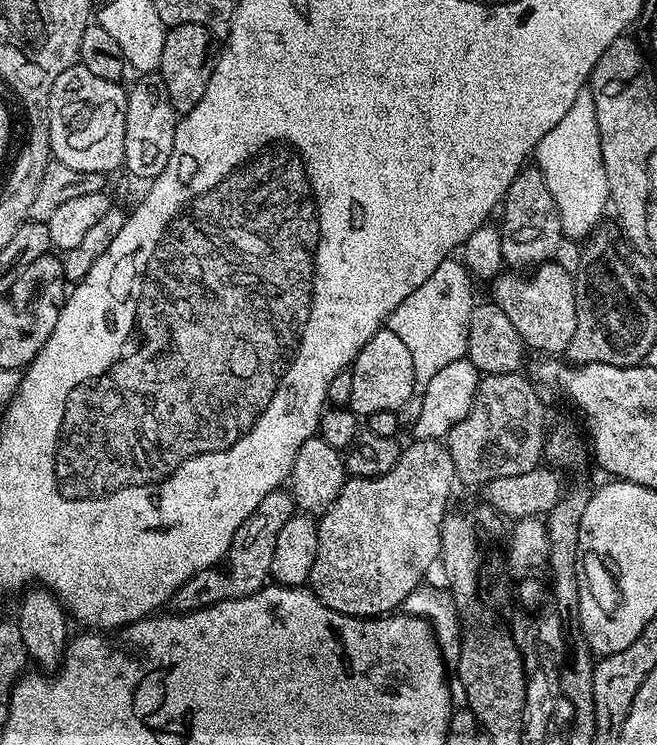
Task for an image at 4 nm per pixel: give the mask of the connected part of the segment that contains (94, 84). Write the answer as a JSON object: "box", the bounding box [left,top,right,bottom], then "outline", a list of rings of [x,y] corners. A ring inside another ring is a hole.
{"box":[48,66,128,174],"outline":[[[73,66],[62,70],[58,78],[54,78],[54,86],[50,90],[48,113],[50,114],[50,146],[53,157],[59,163],[70,166],[70,170],[83,172],[103,172],[111,174],[124,162],[124,139],[126,138],[126,102],[128,94],[123,83],[106,78],[97,78],[90,70]]]}

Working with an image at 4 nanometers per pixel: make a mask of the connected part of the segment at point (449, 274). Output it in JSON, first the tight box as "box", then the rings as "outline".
{"box":[386,257,476,383],"outline":[[[448,257],[418,290],[404,298],[388,316],[386,326],[410,349],[417,383],[430,381],[443,367],[467,355],[470,314],[476,305],[472,284],[471,273],[463,263],[455,257]]]}

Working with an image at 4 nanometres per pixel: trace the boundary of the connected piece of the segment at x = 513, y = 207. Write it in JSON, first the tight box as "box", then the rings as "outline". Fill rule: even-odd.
{"box":[498,166,565,270],"outline":[[[525,166],[510,182],[502,201],[504,217],[498,220],[502,258],[505,265],[512,270],[531,270],[539,264],[547,264],[560,248],[560,240],[565,239],[562,222],[559,220],[558,208],[554,197],[546,186],[542,170],[537,166]]]}

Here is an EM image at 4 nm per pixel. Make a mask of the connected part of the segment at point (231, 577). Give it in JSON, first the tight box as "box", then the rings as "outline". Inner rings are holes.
{"box":[171,490,297,614],"outline":[[[277,490],[266,494],[258,510],[254,510],[254,514],[250,514],[250,518],[246,518],[246,522],[238,526],[234,542],[230,542],[226,559],[212,568],[194,574],[194,578],[187,580],[172,596],[171,611],[176,614],[197,612],[218,602],[230,602],[259,592],[270,580],[270,562],[274,558],[274,545],[278,534],[282,526],[286,526],[288,519],[297,515],[297,512],[291,491]]]}

